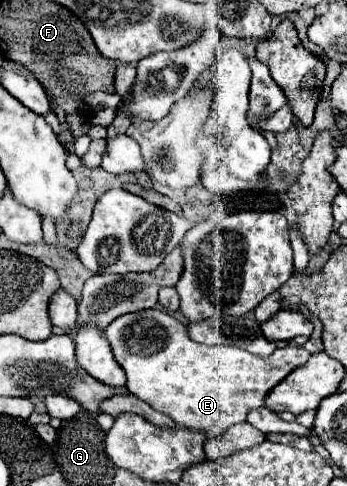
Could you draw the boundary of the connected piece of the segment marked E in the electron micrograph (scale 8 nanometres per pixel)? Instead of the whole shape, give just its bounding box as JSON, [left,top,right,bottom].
[105,309,309,437]

